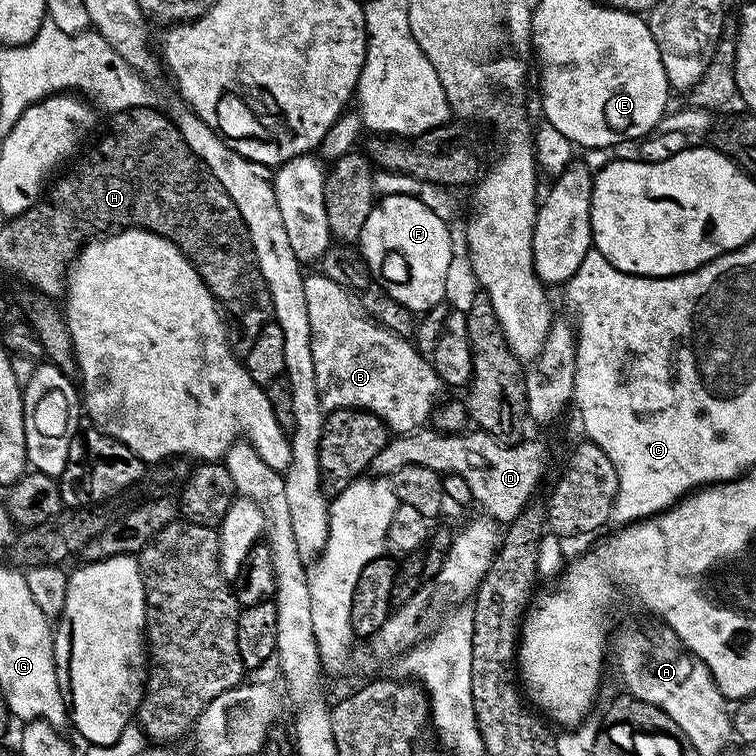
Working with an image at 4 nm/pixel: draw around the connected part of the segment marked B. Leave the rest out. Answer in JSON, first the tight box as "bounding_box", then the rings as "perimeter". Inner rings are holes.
{"bounding_box":[304,274,442,434],"perimeter":[[[321,274],[309,275],[304,284],[307,313],[310,316],[314,374],[321,406],[326,410],[358,408],[361,412],[372,412],[396,434],[415,432],[425,427],[441,399],[442,381],[431,363],[416,351],[413,341],[396,335],[373,320],[364,312],[361,301],[345,285],[330,281]]]}

